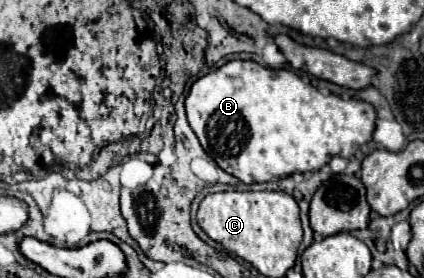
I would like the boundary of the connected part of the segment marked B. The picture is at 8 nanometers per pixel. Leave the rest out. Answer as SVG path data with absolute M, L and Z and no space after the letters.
M229 61L223 67L199 77L185 99L185 111L191 129L207 155L239 181L265 183L291 173L309 173L321 169L333 157L353 157L367 143L375 129L373 105L357 98L344 99L334 93L317 91L310 79L292 69L269 69L257 61Z

